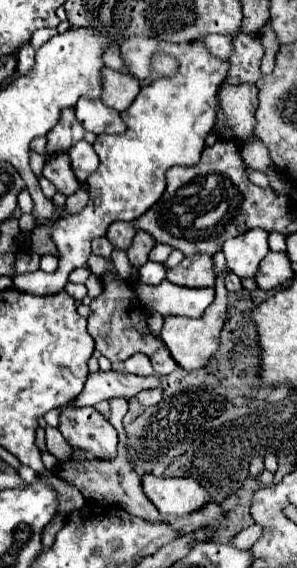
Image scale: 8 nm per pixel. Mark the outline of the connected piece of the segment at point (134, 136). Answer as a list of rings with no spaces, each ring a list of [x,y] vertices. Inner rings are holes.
[[[133,36],[127,38],[121,44],[121,58],[125,62],[125,66],[129,66],[129,74],[135,76],[137,80],[145,80],[149,76],[149,64],[151,64],[151,56],[155,50],[165,50],[171,52],[173,56],[177,56],[181,60],[181,70],[173,76],[173,78],[159,78],[149,86],[141,86],[141,92],[137,94],[135,102],[129,106],[129,110],[125,110],[125,124],[127,124],[127,132],[119,134],[119,136],[111,136],[111,134],[101,134],[97,136],[97,140],[93,142],[93,148],[101,160],[99,168],[87,178],[89,184],[89,204],[85,206],[85,210],[81,214],[75,216],[67,216],[57,220],[51,226],[51,240],[57,246],[61,258],[59,258],[59,270],[51,276],[45,276],[45,272],[33,272],[33,274],[23,274],[17,276],[17,288],[35,296],[47,296],[47,294],[57,294],[63,290],[63,286],[67,284],[67,276],[73,268],[79,268],[87,262],[87,258],[91,256],[91,240],[97,236],[105,236],[107,226],[115,220],[125,220],[125,222],[133,222],[135,218],[139,218],[141,214],[145,214],[163,194],[165,190],[165,172],[171,166],[193,166],[199,162],[203,146],[205,146],[205,138],[211,134],[215,120],[217,120],[217,92],[221,82],[227,76],[229,64],[223,62],[221,58],[209,54],[209,50],[205,50],[205,46],[201,46],[199,42],[185,42],[185,44],[171,44],[171,42],[159,42],[155,38],[145,38],[145,36]]]

